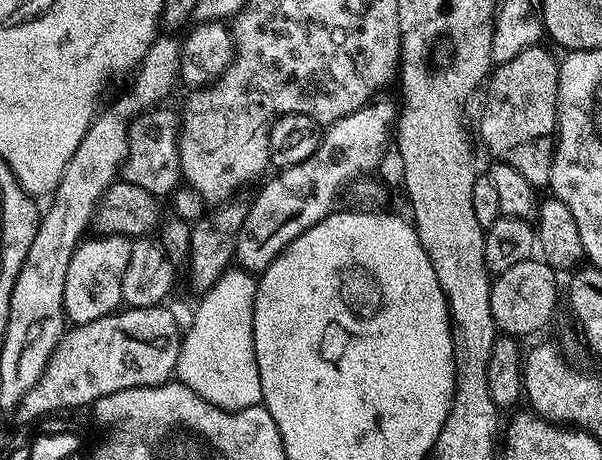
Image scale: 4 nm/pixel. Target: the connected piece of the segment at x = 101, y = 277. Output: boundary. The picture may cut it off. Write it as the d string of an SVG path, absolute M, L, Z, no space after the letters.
M98 235L93 239L95 241L83 240L72 255L72 263L68 263L62 306L66 308L67 318L74 325L92 323L96 319L107 317L123 304L122 280L130 262L131 238Z

